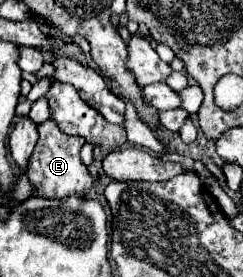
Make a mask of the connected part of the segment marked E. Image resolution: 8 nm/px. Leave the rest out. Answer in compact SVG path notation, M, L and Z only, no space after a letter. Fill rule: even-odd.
M47 120L37 126L39 128L39 142L31 156L31 166L27 168L27 178L35 186L35 194L43 198L67 198L71 194L83 196L91 188L91 174L87 166L83 166L79 158L79 150L85 144L83 138L67 136L55 126L55 122Z

